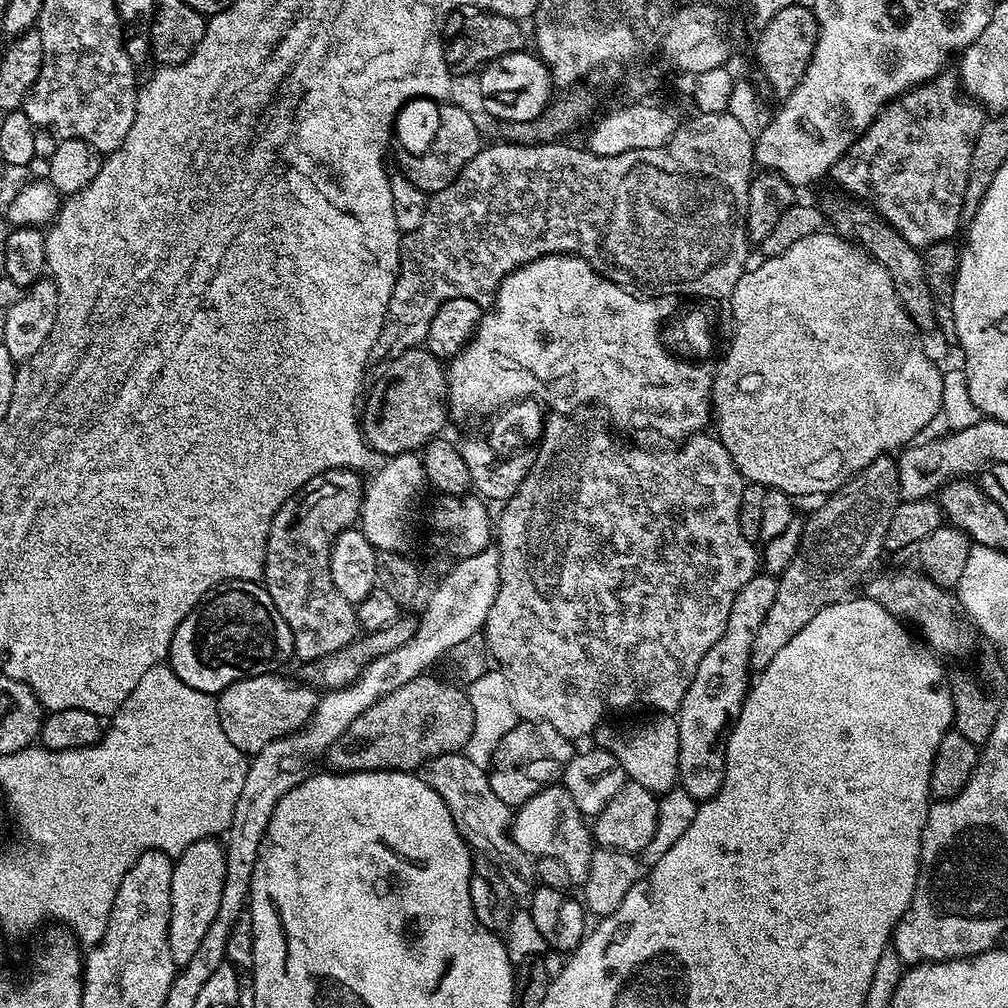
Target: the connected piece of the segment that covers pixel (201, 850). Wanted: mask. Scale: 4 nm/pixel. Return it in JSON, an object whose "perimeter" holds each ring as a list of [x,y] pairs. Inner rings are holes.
{"perimeter":[[[212,838],[192,843],[183,855],[177,857],[173,865],[168,940],[196,940],[200,945],[219,912],[226,874],[226,858],[223,847],[216,843],[218,842]]]}

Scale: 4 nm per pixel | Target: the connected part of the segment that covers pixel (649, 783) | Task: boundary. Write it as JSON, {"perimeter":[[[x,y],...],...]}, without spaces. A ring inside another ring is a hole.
{"perimeter":[[[660,714],[655,718],[657,720],[640,724],[625,736],[615,736],[610,729],[601,727],[598,744],[616,755],[625,777],[631,783],[641,784],[654,793],[663,794],[671,792],[678,784],[678,726],[671,715]]]}

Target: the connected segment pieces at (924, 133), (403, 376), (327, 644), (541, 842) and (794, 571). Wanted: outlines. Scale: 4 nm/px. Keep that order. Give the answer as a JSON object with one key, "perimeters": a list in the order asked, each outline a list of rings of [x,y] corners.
{"perimeters":[[[[945,70],[932,80],[927,80],[925,84],[919,84],[910,92],[905,92],[898,100],[892,101],[869,128],[861,134],[855,142],[848,147],[848,151],[844,153],[844,157],[840,159],[835,166],[832,167],[830,173],[831,179],[836,179],[841,184],[843,191],[849,197],[859,198],[861,201],[870,202],[877,216],[881,220],[885,220],[890,226],[894,226],[898,230],[898,234],[902,234],[902,238],[906,238],[906,242],[910,242],[912,248],[927,250],[934,244],[940,244],[944,240],[952,240],[955,232],[961,231],[962,223],[960,215],[962,214],[963,199],[966,195],[966,182],[970,178],[970,158],[974,154],[974,142],[980,133],[980,127],[984,125],[986,112],[981,105],[975,100],[969,98],[962,91],[960,82],[955,71]]],[[[419,347],[411,348],[406,354],[398,354],[398,358],[387,361],[383,368],[384,373],[373,382],[372,389],[369,392],[367,389],[364,408],[362,404],[364,442],[373,452],[379,452],[385,458],[400,456],[403,452],[415,453],[424,448],[425,438],[433,435],[432,428],[442,427],[444,416],[446,420],[445,401],[432,397],[445,395],[445,367],[427,350]]],[[[331,468],[329,472],[310,478],[310,482],[302,485],[304,496],[300,496],[300,504],[296,504],[296,516],[304,516],[304,524],[308,524],[304,532],[308,532],[308,536],[296,536],[296,540],[292,540],[292,536],[276,536],[276,540],[272,540],[272,548],[266,546],[262,583],[274,606],[278,606],[278,614],[282,614],[282,618],[286,618],[290,626],[297,661],[307,662],[317,660],[319,656],[328,656],[357,639],[356,610],[349,600],[342,598],[338,586],[334,586],[334,578],[330,574],[330,554],[333,538],[359,521],[366,491],[365,481],[360,479],[361,473],[350,468]]],[[[545,786],[525,804],[521,804],[511,821],[512,840],[531,858],[549,856],[566,866],[572,884],[583,886],[590,874],[594,836],[590,824],[574,806],[563,786]]],[[[885,454],[870,462],[870,466],[857,472],[852,479],[831,493],[821,503],[824,505],[808,521],[803,521],[798,550],[792,555],[790,566],[786,566],[786,570],[779,573],[776,601],[770,606],[767,618],[758,626],[754,636],[750,654],[750,669],[753,673],[763,672],[766,666],[770,666],[774,654],[778,654],[778,650],[782,650],[782,646],[786,646],[786,642],[790,642],[790,638],[794,638],[794,634],[798,634],[798,630],[802,630],[802,626],[806,626],[806,622],[814,618],[814,614],[845,599],[851,593],[848,591],[873,571],[872,563],[879,558],[880,552],[885,551],[884,539],[886,529],[890,527],[890,518],[894,518],[894,510],[901,503],[900,476],[896,473],[896,460]]]]}

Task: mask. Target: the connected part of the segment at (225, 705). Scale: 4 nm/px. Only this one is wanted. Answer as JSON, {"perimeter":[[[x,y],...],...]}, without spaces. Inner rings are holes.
{"perimeter":[[[269,674],[245,676],[229,684],[216,700],[218,718],[222,730],[226,730],[226,738],[230,738],[240,752],[255,754],[268,743],[303,729],[312,717],[318,696],[311,687],[295,683],[283,680],[280,674]]]}

